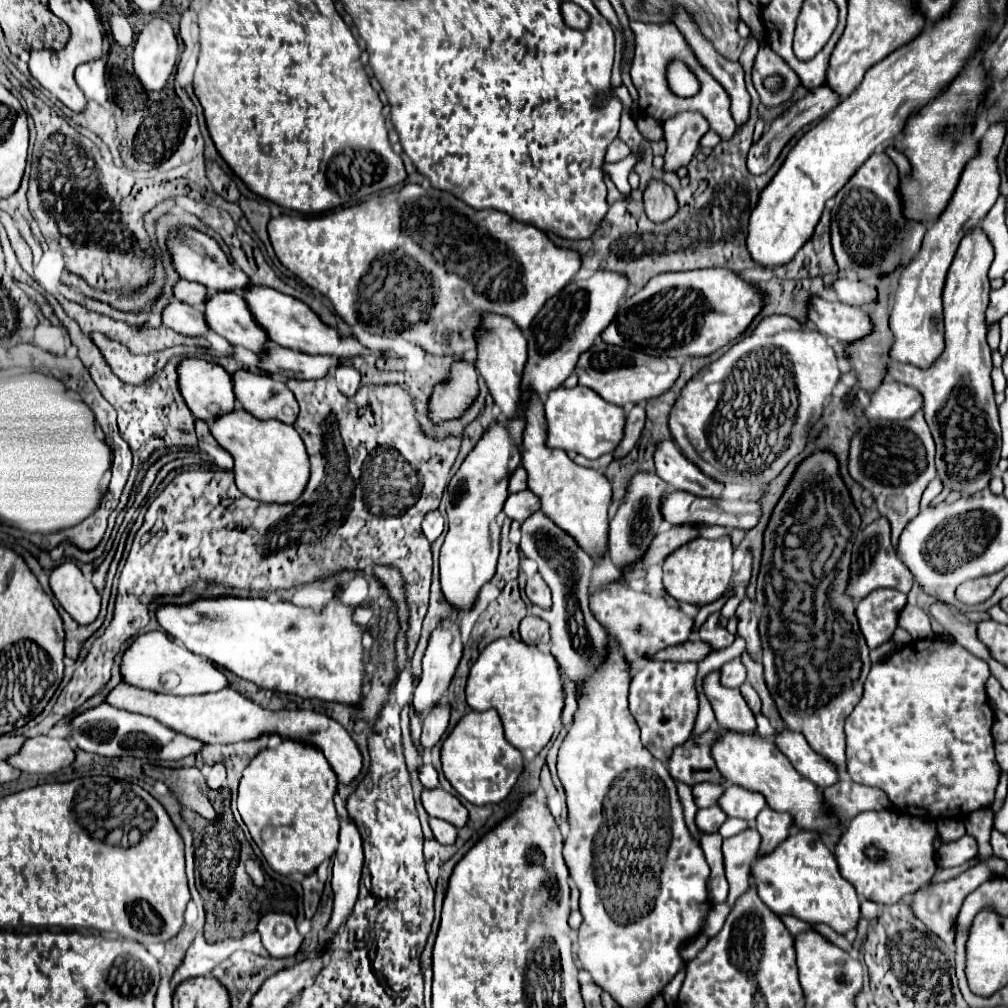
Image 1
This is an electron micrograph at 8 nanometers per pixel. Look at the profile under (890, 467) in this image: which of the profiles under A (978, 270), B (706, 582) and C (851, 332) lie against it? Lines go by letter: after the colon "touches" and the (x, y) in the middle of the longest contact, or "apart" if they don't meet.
A: touches (933, 440)
B: apart
C: apart

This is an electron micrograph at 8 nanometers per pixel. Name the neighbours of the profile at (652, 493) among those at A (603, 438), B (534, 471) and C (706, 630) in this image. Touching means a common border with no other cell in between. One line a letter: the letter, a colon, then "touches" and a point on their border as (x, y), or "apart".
A: apart
B: touches (607, 538)
C: apart

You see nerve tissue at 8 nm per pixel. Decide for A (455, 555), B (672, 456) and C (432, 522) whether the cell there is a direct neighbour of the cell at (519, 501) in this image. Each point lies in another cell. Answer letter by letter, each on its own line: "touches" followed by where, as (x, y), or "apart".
A: touches (505, 500)
B: apart
C: apart

